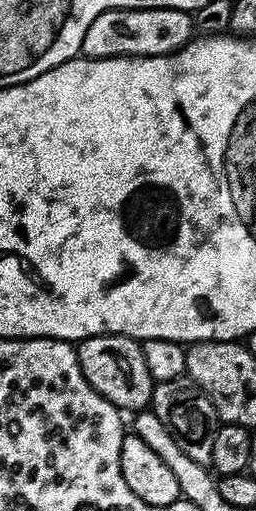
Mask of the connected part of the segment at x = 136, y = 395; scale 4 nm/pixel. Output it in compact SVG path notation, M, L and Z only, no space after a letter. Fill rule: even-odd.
M92 336L80 341L76 350L89 385L118 410L145 410L152 405L155 383L147 372L142 345L132 336Z

